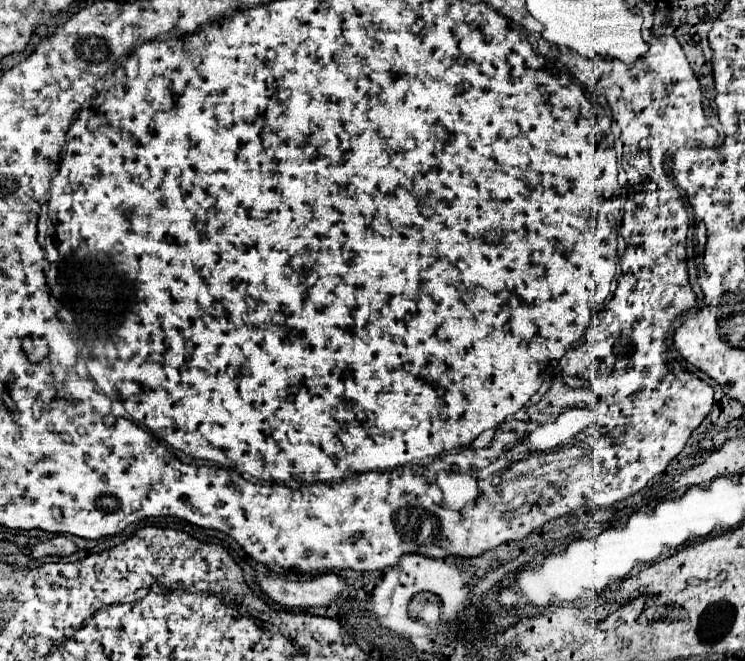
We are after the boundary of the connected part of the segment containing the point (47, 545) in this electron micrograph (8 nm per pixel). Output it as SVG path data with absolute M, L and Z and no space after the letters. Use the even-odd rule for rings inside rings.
M55 535L47 541L41 541L37 543L33 549L31 549L31 555L37 559L37 557L45 557L45 555L59 555L59 557L65 557L65 555L73 555L77 551L77 545L67 539L65 535Z

